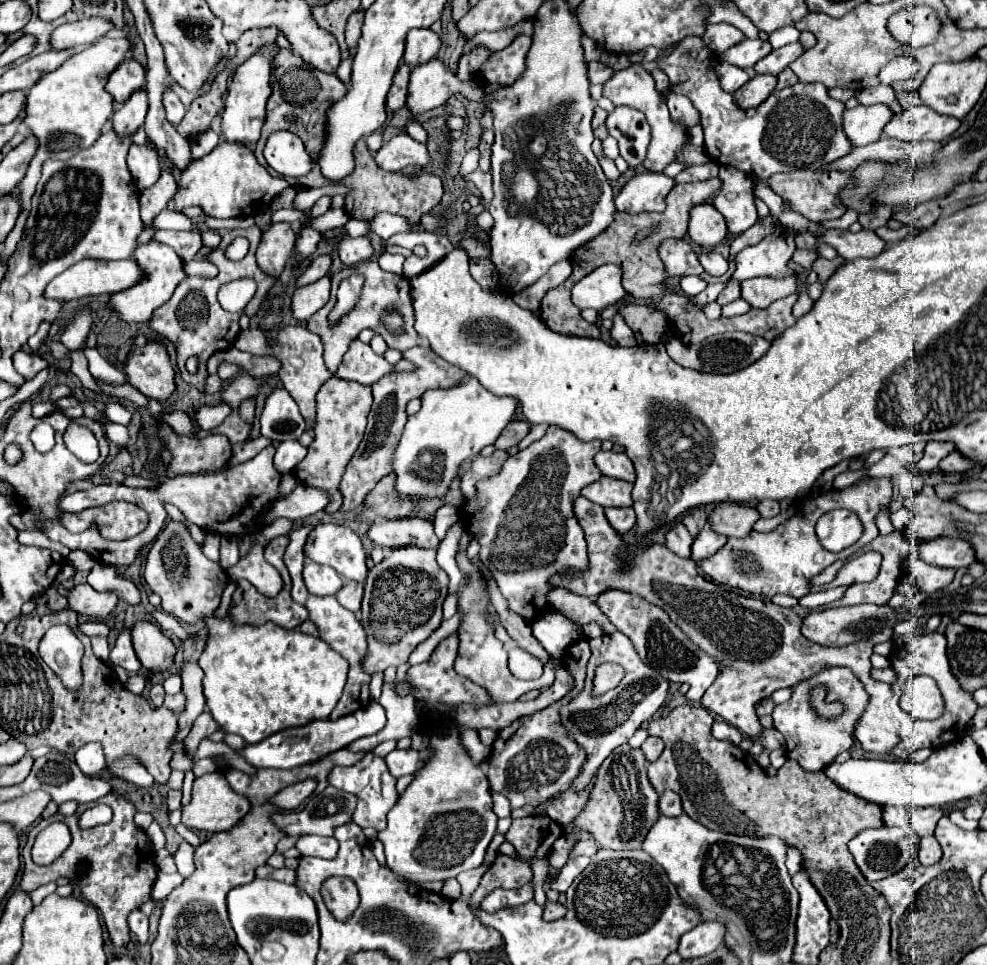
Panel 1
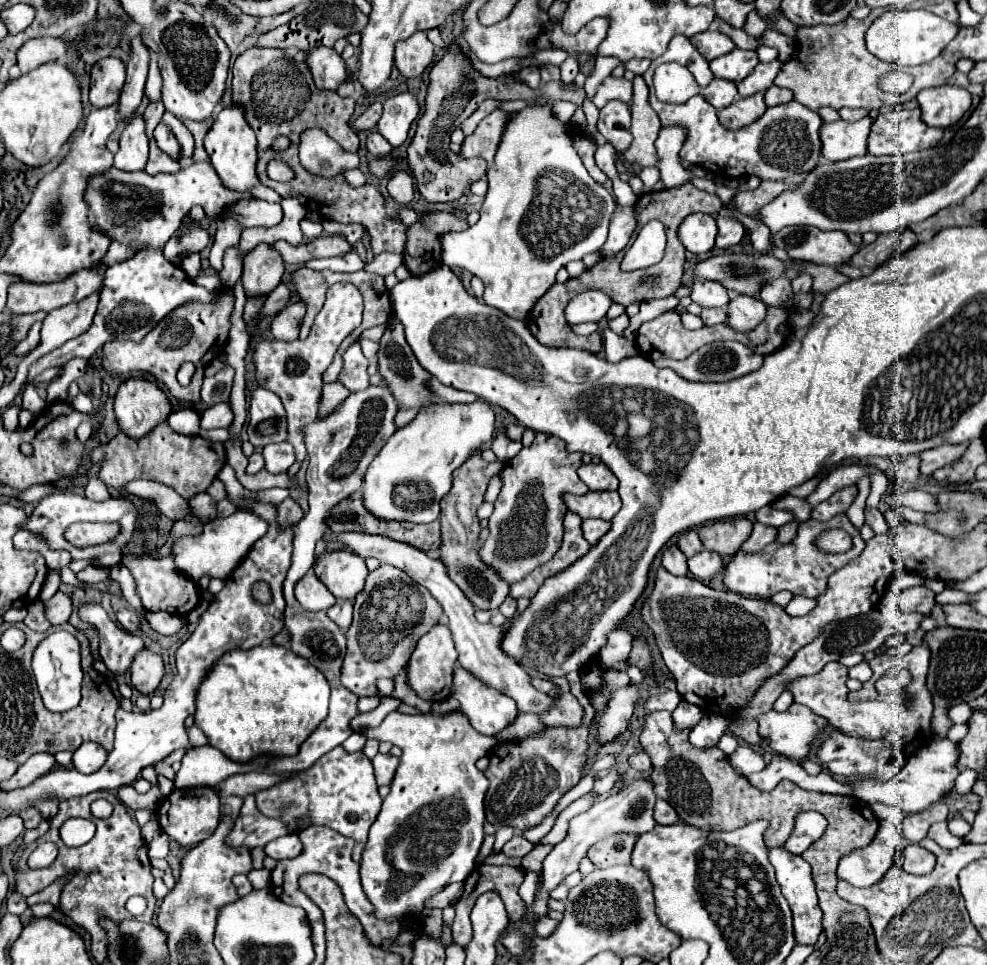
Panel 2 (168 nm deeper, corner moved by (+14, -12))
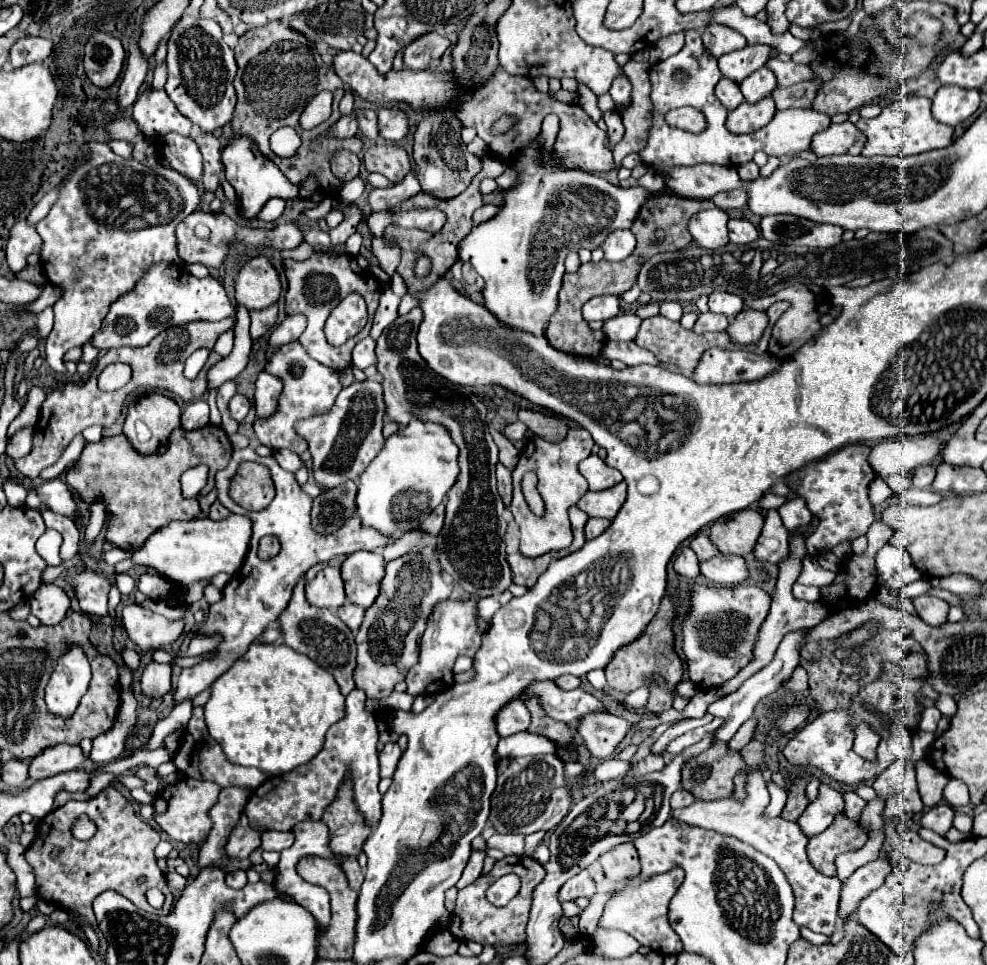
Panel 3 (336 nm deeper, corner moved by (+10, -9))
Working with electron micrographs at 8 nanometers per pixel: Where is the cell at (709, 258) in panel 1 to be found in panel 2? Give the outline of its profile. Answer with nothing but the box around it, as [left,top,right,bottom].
[691,281,729,307]

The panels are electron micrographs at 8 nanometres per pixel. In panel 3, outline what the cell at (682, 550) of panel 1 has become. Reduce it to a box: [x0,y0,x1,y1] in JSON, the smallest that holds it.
[673,546,701,578]

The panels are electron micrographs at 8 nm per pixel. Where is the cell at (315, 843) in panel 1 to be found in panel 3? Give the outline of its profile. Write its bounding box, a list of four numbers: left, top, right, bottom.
[261,830,295,852]

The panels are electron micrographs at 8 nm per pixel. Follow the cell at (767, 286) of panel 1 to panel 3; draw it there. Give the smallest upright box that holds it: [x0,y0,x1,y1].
[727,308,769,344]

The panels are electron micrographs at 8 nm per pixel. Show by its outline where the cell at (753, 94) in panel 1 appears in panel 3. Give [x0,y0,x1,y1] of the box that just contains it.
[727,96,775,134]

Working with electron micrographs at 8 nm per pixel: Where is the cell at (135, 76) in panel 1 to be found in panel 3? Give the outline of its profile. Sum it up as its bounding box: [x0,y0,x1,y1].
[85,32,125,88]

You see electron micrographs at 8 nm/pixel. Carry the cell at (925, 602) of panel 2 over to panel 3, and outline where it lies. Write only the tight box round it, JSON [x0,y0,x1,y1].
[911,594,949,626]

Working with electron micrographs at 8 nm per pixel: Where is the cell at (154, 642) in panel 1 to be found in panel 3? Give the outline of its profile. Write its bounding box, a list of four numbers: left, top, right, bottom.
[141,662,171,698]

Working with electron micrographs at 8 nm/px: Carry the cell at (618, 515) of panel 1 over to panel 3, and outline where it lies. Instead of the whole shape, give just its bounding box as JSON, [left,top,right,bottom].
[585,518,611,540]

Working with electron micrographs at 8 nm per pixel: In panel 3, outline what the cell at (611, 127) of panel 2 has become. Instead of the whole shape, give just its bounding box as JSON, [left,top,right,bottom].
[609,76,631,108]

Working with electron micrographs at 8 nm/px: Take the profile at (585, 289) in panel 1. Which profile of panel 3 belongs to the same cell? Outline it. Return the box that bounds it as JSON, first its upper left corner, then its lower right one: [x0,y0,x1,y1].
[583,296,619,320]

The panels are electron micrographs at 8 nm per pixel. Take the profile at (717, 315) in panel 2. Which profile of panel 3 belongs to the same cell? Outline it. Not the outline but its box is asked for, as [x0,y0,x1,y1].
[693,312,729,334]

